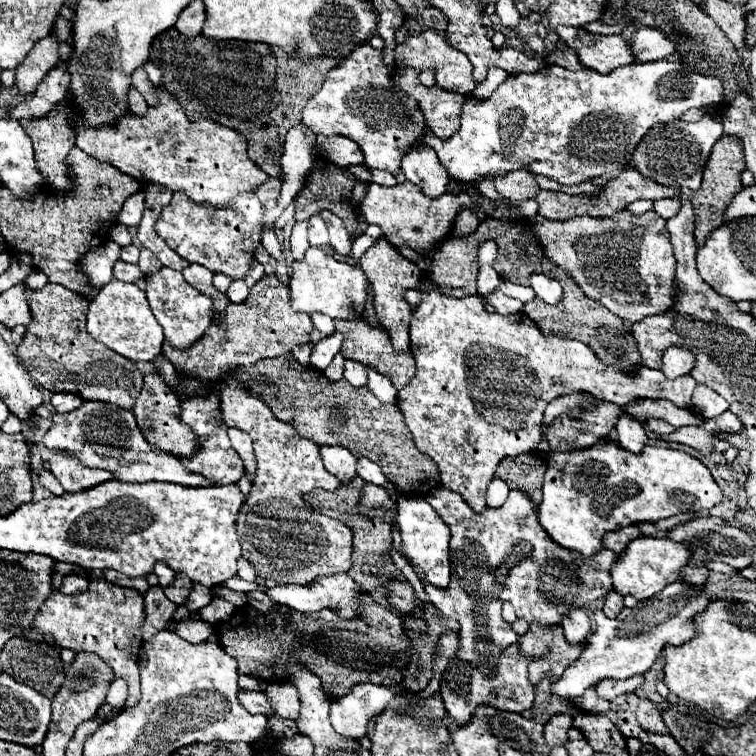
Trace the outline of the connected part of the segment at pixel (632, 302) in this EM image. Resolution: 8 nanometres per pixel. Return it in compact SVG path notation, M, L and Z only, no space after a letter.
M629 211L615 213L613 217L593 219L593 217L573 217L569 221L551 221L541 217L539 213L531 219L535 237L543 247L545 255L561 269L565 269L573 281L581 287L581 291L589 297L605 305L611 313L621 317L627 323L637 323L647 315L663 313L673 303L673 279L675 279L675 257L669 241L669 231L665 227L665 219L661 219L655 211L647 211L645 215L631 215Z

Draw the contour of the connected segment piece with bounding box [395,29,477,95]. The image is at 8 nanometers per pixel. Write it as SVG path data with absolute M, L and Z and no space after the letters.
M431 29L423 31L417 37L407 37L405 43L397 45L395 63L399 67L413 67L417 71L433 71L437 85L445 91L455 91L455 93L461 93L461 95L469 95L477 85L471 77L473 67L471 67L469 57L465 53L453 49L437 31L431 31Z

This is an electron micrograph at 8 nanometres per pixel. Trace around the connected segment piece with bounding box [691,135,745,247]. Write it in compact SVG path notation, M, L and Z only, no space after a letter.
M723 135L721 141L717 141L717 145L713 147L711 157L707 161L707 167L703 171L703 183L691 199L693 209L695 209L695 241L697 241L697 247L703 247L705 239L711 235L711 231L717 229L719 225L723 225L723 213L725 213L729 201L743 187L741 185L741 173L743 171L745 171L745 161L743 161L741 141L737 141L737 137Z

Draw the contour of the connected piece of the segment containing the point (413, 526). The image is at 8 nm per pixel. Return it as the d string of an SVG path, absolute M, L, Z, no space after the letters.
M398 496L397 525L401 531L401 549L403 555L421 569L423 579L427 579L435 587L447 587L451 577L449 565L449 527L443 523L439 513L427 503L424 497Z

